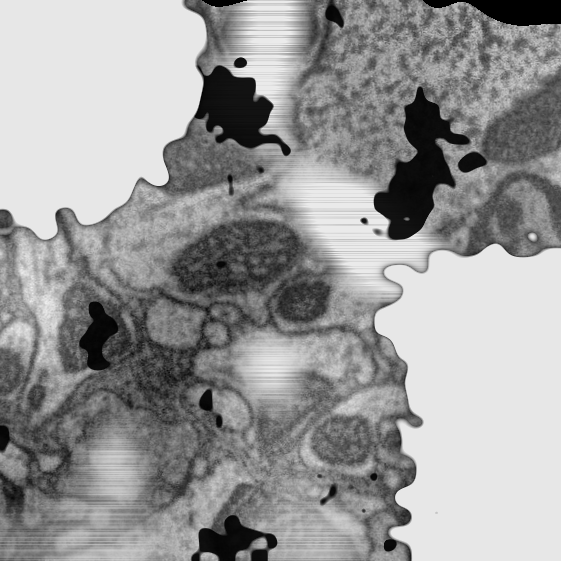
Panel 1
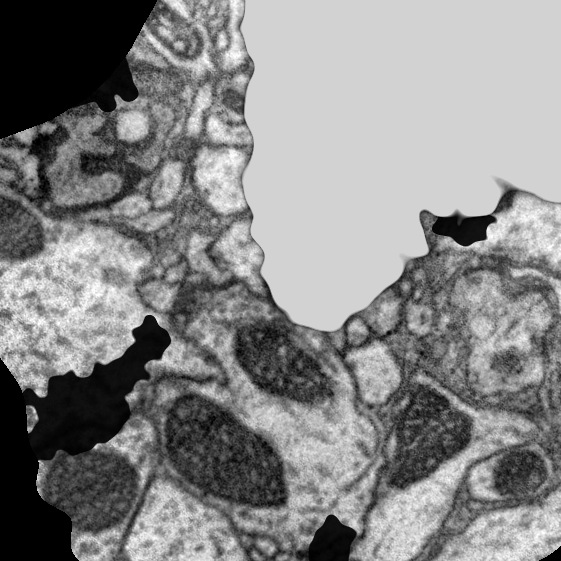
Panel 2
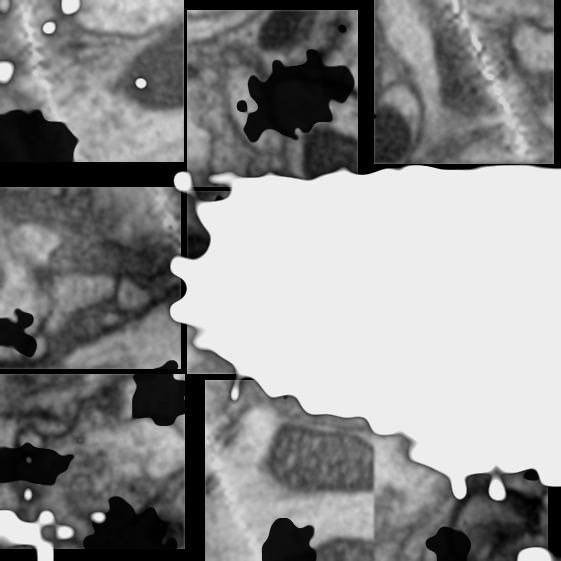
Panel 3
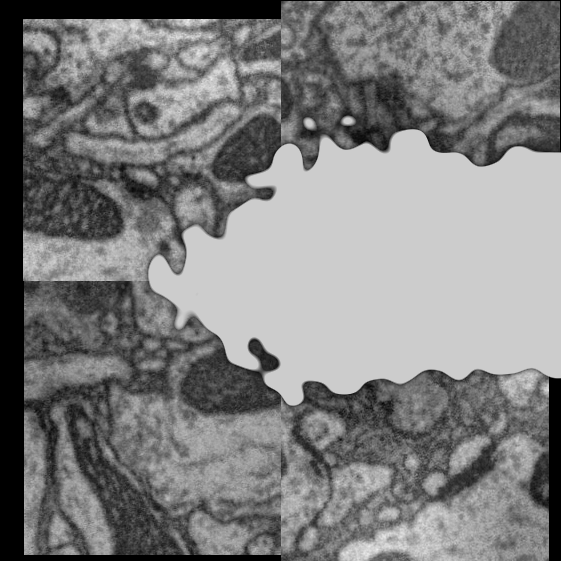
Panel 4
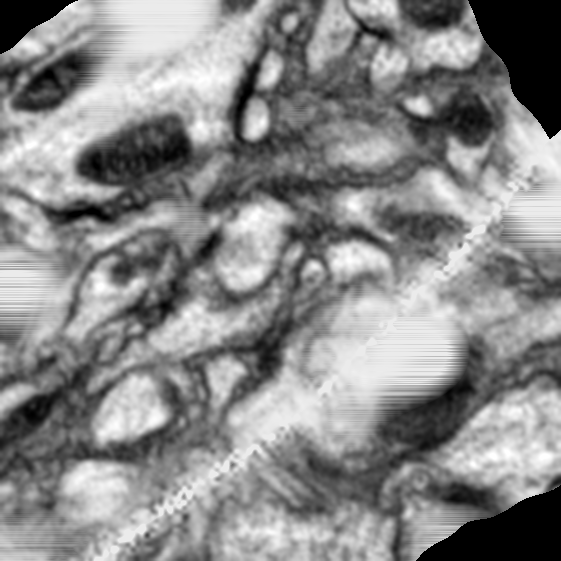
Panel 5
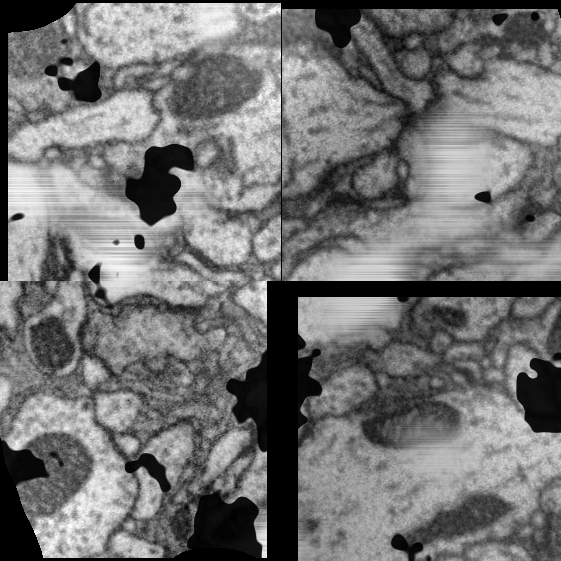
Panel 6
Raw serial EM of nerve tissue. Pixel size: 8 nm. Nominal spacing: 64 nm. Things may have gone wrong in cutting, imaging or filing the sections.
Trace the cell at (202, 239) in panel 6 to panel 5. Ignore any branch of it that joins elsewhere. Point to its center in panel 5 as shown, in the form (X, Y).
(348, 260)

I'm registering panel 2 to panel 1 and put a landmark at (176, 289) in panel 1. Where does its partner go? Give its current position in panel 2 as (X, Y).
(351, 391)

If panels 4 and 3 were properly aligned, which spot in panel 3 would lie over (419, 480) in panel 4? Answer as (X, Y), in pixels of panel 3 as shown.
(143, 284)

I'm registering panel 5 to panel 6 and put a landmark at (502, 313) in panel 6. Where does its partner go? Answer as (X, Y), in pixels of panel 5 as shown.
(83, 287)

